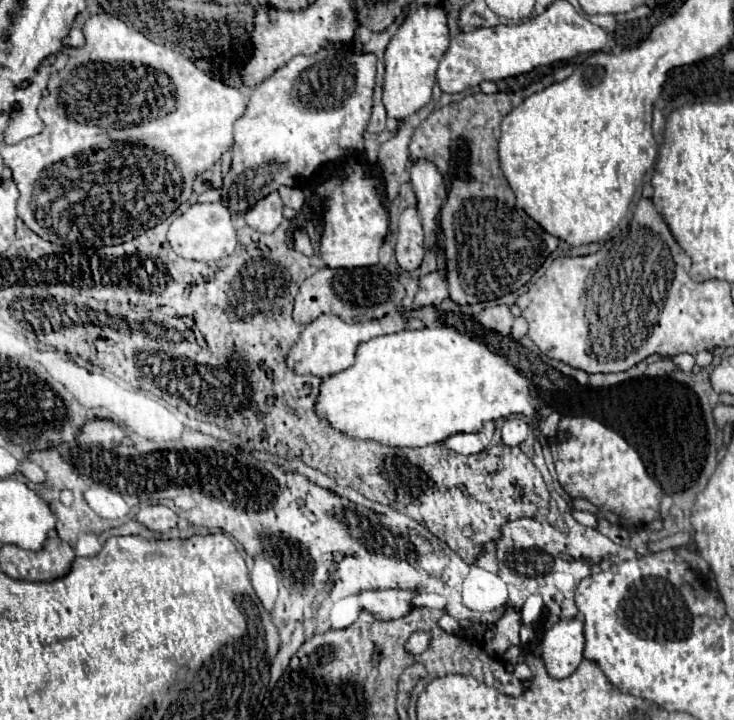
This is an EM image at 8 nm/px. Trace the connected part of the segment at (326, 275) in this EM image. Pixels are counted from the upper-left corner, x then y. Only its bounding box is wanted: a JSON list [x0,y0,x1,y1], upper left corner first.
[293,266,405,324]

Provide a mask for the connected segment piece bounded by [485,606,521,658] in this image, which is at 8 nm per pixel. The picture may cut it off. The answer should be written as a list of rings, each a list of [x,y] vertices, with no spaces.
[[[511,606],[505,608],[503,616],[497,620],[495,624],[495,638],[485,646],[485,650],[493,656],[493,658],[501,658],[503,652],[509,646],[519,646],[519,626],[521,626],[521,618],[519,612]]]

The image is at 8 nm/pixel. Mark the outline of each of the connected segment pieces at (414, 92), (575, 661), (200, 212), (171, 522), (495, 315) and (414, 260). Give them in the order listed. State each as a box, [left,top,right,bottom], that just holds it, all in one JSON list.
[[383,6,449,120],[541,618,583,678],[167,202,237,260],[137,506,177,534],[477,306,515,334],[395,208,425,272]]

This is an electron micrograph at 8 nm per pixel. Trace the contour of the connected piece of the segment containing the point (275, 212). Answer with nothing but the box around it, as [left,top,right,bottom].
[239,192,283,232]

